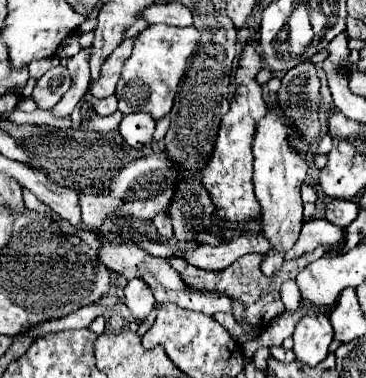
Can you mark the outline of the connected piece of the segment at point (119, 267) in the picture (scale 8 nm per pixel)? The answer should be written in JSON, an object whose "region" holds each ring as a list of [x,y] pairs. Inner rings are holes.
{"region":[[[97,235],[97,237],[99,237],[99,241],[101,241],[101,253],[99,253],[99,255],[101,255],[101,261],[103,261],[109,269],[113,269],[113,271],[125,275],[127,279],[141,277],[141,279],[151,287],[151,291],[153,291],[157,303],[167,303],[167,301],[171,301],[171,303],[175,303],[175,305],[179,305],[179,307],[185,307],[185,309],[191,309],[191,311],[201,311],[201,313],[205,313],[205,315],[213,315],[215,311],[231,313],[231,299],[229,299],[227,295],[199,293],[199,291],[189,289],[189,287],[181,281],[179,273],[177,273],[165,259],[147,255],[147,251],[143,251],[141,247],[135,247],[133,243],[111,245],[103,235]]]}

